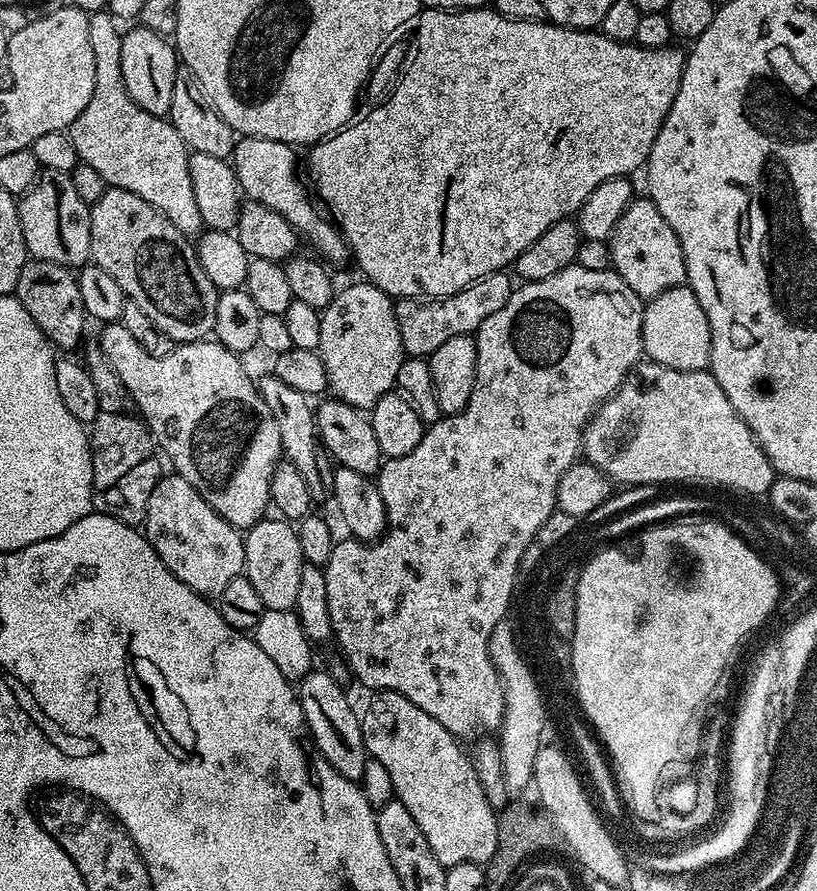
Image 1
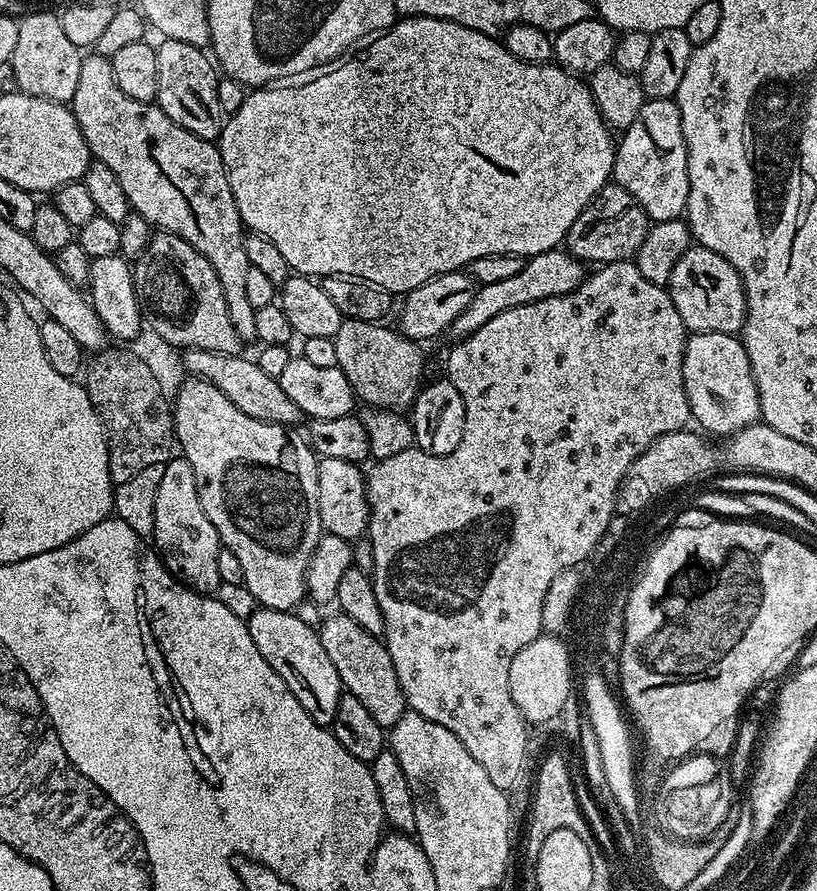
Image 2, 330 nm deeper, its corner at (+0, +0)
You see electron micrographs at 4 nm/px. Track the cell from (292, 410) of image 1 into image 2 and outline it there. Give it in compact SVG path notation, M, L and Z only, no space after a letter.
M94 50L89 51L80 61L78 86L74 89L70 107L82 130L82 138L86 138L89 152L95 159L110 166L112 173L117 176L122 185L122 194L126 194L128 199L129 209L146 218L153 229L172 232L178 238L190 242L190 246L194 246L194 250L198 250L198 254L202 254L202 258L214 266L214 274L218 274L218 282L230 310L230 322L234 322L234 330L238 330L242 338L255 337L254 314L257 308L250 306L246 295L246 270L250 267L244 245L246 229L240 222L238 206L230 190L219 147L211 140L190 134L190 130L182 130L182 126L170 119L159 104L130 98L130 94L125 94L118 87L118 82L114 82L111 59L99 56Z

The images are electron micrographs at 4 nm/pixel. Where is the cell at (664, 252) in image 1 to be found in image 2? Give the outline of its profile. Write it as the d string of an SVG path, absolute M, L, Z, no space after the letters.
M690 246L682 258L678 258L667 285L670 298L689 333L717 332L736 334L744 327L748 303L744 283L734 266L722 254L699 246Z

